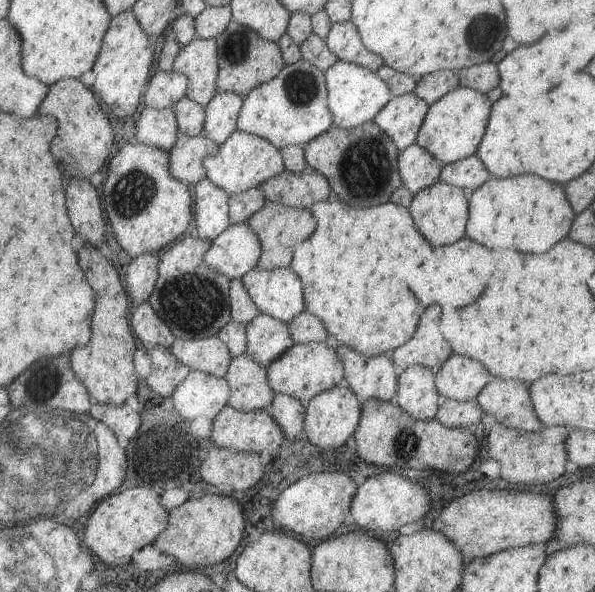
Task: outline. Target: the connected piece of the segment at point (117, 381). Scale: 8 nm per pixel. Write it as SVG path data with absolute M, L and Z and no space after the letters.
M91 243L81 249L81 267L89 275L89 283L97 287L96 310L92 319L92 338L86 346L77 346L72 354L72 366L80 380L90 389L93 401L102 404L121 405L131 395L138 393L139 380L133 355L137 351L135 331L129 323L129 298L121 283L119 271L109 259Z

